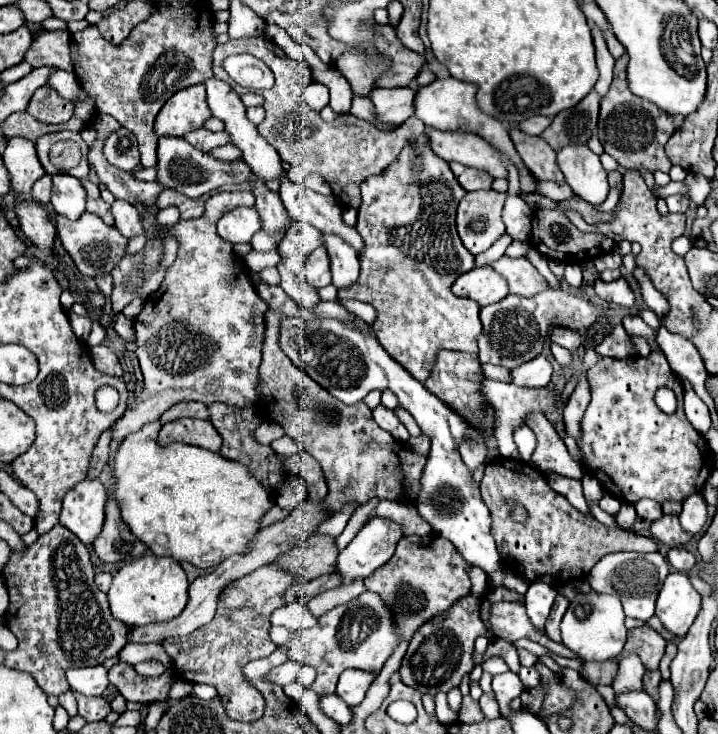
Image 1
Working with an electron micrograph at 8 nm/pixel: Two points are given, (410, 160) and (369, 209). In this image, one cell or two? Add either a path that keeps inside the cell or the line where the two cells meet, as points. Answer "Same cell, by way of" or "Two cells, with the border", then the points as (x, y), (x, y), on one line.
Same cell, by way of (385, 203)

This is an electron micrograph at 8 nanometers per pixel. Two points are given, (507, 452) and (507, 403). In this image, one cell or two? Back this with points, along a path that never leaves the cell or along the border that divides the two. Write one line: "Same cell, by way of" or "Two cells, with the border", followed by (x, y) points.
Same cell, by way of (505, 428)

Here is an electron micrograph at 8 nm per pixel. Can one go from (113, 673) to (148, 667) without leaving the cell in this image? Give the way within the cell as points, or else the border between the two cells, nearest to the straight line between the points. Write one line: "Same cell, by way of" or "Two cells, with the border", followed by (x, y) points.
Two cells, with the border (133, 665), (134, 669), (136, 670), (136, 672), (138, 672), (138, 674), (147, 677), (158, 677), (167, 671)

